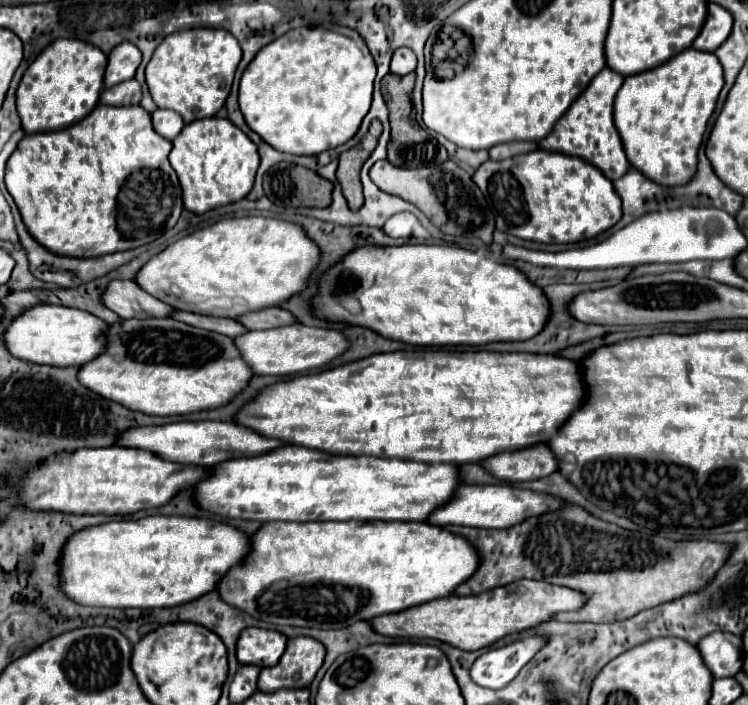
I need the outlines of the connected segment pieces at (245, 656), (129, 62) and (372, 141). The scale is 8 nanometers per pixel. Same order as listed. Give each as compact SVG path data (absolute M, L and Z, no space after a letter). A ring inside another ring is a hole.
M248 627L240 633L240 639L236 643L238 661L258 667L272 667L280 661L286 649L286 641L286 635L278 631Z
M128 41L116 45L116 49L112 49L112 53L108 55L104 85L112 87L122 81L134 79L134 73L138 69L140 61L142 61L142 57L140 57L140 49L136 49L136 45L128 43Z
M374 119L366 137L354 145L352 149L344 151L340 155L340 163L338 163L338 171L336 171L336 177L342 185L342 191L344 191L344 197L348 201L348 207L352 211L360 209L360 205L364 203L362 199L362 185L360 185L360 169L364 165L364 161L370 157L372 149L376 147L376 141L380 137L380 121Z

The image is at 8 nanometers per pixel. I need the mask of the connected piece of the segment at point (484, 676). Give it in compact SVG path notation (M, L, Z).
M532 635L518 639L510 645L498 647L498 649L488 649L482 653L472 669L470 677L476 685L488 687L488 689L502 689L506 687L518 671L548 643L548 637L544 635Z

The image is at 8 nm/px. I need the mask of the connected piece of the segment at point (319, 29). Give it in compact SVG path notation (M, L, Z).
M340 25L298 27L268 43L240 79L240 109L254 133L292 155L318 155L354 137L372 103L376 65L364 39Z

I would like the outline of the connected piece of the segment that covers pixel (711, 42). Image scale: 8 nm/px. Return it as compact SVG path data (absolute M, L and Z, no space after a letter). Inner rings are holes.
M710 3L706 23L700 35L696 37L696 41L692 43L692 47L712 53L726 41L726 37L730 35L730 29L732 29L732 15L724 7Z

